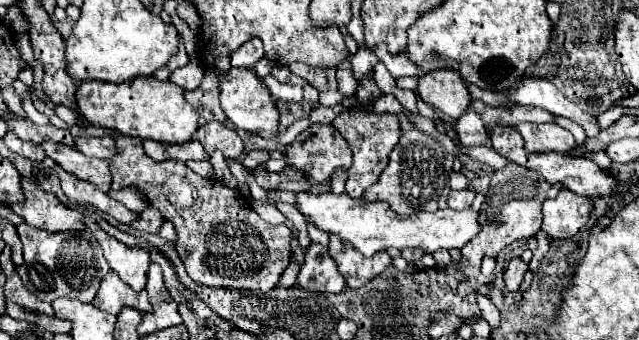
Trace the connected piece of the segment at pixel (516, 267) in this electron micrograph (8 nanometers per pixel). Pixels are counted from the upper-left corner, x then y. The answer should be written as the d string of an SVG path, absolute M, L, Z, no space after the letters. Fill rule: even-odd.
M513 257L513 259L509 261L507 273L503 275L505 285L507 285L509 291L519 291L519 285L521 285L521 281L523 281L527 269L529 269L529 265L527 265L521 257Z

